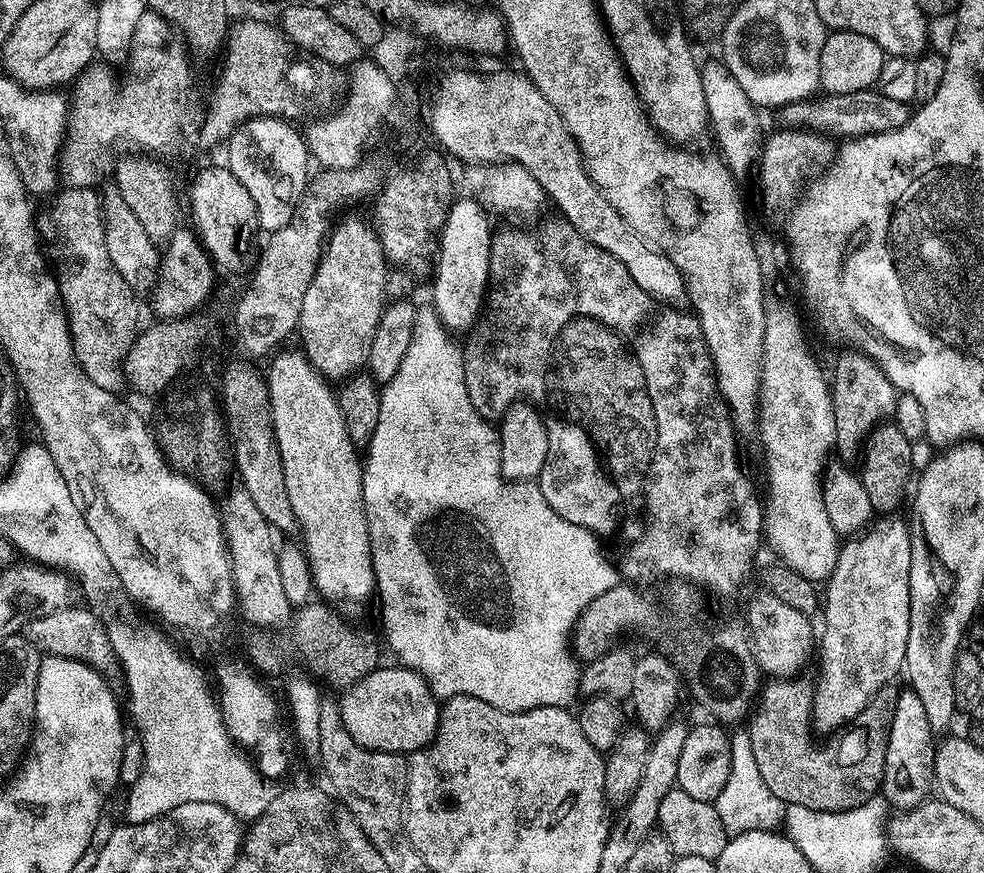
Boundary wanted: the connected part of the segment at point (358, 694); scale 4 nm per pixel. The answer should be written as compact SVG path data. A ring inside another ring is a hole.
M395 666L375 668L357 684L343 689L340 722L358 746L375 752L411 754L423 752L436 738L440 726L441 701L432 693L432 685L413 668Z

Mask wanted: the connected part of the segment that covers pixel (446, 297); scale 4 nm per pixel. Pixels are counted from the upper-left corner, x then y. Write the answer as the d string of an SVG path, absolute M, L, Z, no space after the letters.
M457 199L440 231L440 246L434 261L436 281L432 284L431 307L436 309L436 317L445 329L471 329L477 323L485 307L488 291L488 271L492 253L494 228L488 225L489 213L476 200Z

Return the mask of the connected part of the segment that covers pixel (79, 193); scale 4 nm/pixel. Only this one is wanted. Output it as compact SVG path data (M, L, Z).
M95 187L74 188L63 200L60 210L53 214L52 240L56 243L54 275L60 284L60 297L64 300L64 309L68 312L68 330L72 333L72 349L77 364L86 374L86 378L94 382L94 386L102 386L102 390L120 394L123 393L124 380L126 384L124 367L141 327L140 304L136 301L139 300L137 293L132 291L122 274L118 274L106 250L106 220L102 215L102 204L100 208L96 191Z

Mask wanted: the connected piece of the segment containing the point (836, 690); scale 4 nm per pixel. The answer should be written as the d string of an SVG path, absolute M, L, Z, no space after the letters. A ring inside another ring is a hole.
M884 514L873 519L868 527L845 539L840 546L840 553L836 559L834 570L828 575L826 587L823 589L823 619L824 637L818 640L818 656L820 652L820 681L817 679L812 693L812 723L817 729L835 733L852 723L866 705L872 701L878 690L889 687L896 675L901 675L906 658L906 638L910 638L910 538L912 529L907 519L899 520L896 514Z

